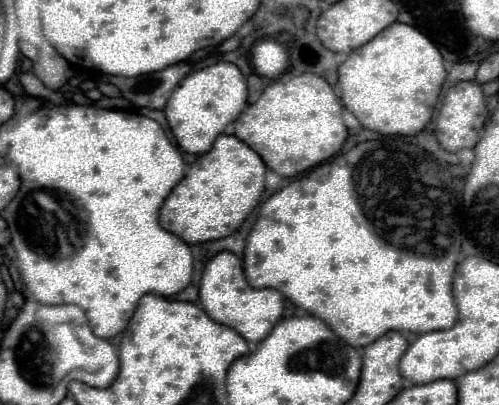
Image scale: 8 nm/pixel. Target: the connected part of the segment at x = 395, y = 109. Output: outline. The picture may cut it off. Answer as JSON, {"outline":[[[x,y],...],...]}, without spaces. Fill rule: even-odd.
{"outline":[[[394,22],[370,42],[350,52],[338,68],[342,104],[372,132],[386,136],[414,136],[430,119],[447,72],[438,48],[416,28]]]}

